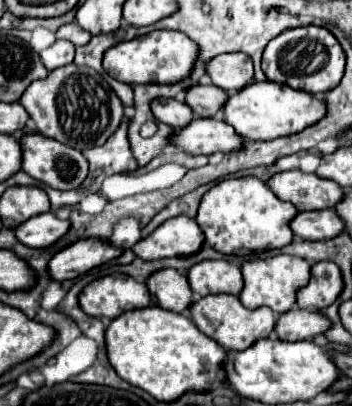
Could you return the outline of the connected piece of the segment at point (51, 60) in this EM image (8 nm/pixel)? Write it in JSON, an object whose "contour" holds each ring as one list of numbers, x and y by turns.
{"contour":[[56,40,52,46,48,46,46,50,40,52,40,58,42,58,42,64,46,66,46,70,66,66,74,60,74,44,70,44,68,40]]}

